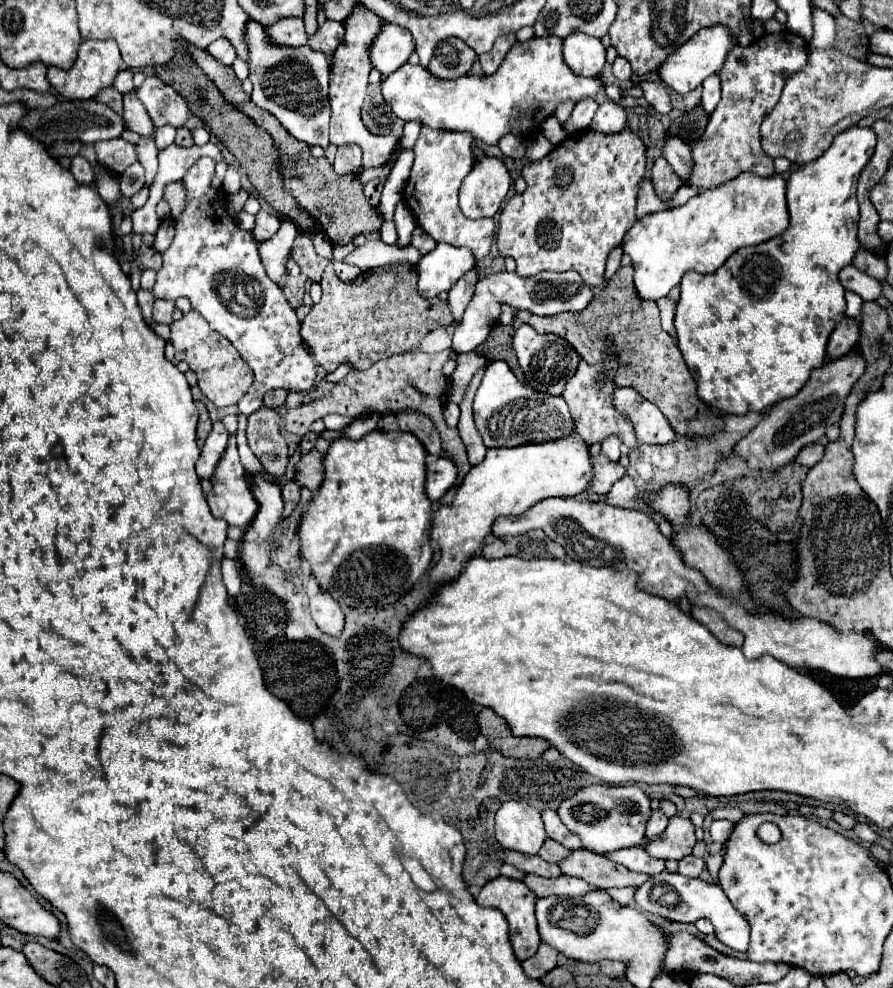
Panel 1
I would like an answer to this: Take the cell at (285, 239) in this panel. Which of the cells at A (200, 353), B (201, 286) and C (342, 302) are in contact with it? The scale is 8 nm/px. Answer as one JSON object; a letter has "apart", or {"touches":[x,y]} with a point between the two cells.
{"A":"apart","B":{"touches":[264,266]},"C":"apart"}

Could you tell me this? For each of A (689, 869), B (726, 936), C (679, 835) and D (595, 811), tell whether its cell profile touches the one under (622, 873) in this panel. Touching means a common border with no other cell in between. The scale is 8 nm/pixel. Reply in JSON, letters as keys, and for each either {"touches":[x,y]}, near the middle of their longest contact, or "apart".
{"A":"apart","B":{"touches":[644,882]},"C":"apart","D":{"touches":[593,852]}}

